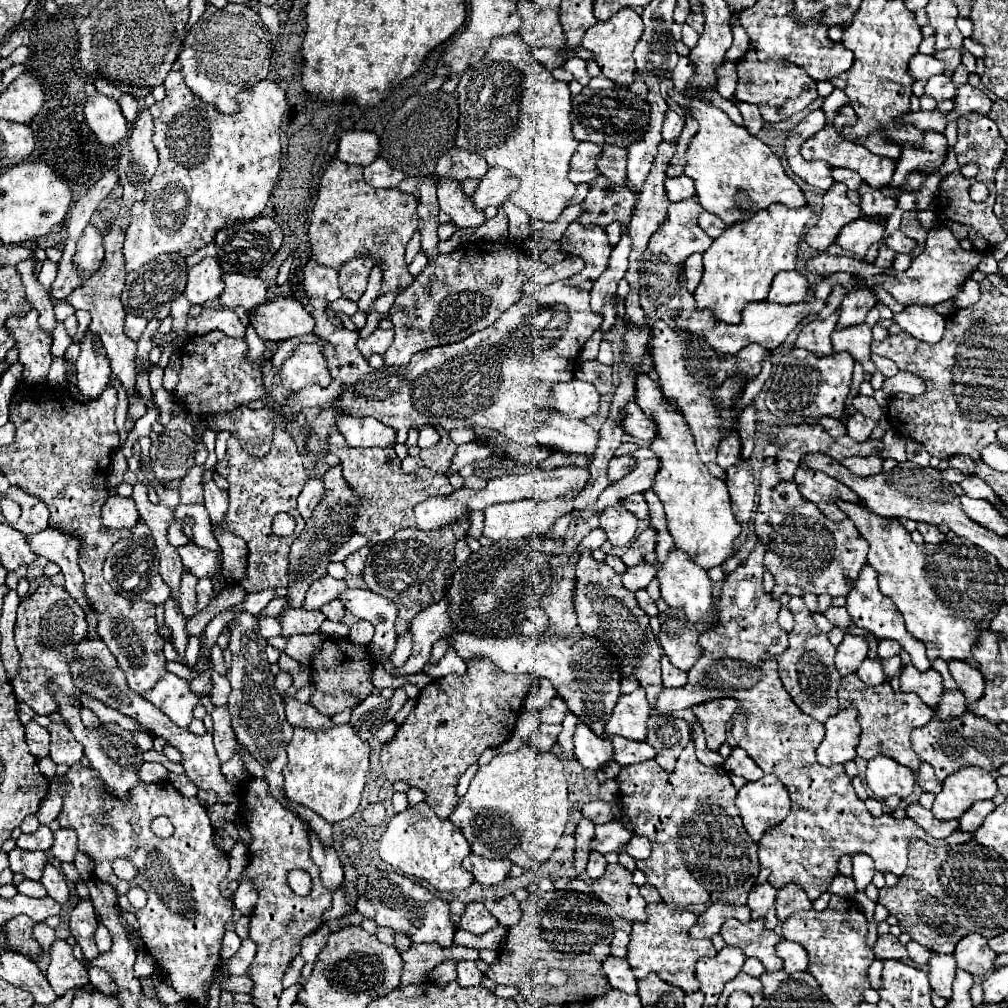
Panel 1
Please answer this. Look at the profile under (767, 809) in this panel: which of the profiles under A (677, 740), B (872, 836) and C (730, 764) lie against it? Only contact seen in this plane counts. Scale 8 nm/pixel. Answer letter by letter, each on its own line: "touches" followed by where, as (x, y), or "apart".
A: apart
B: touches (789, 800)
C: touches (756, 780)

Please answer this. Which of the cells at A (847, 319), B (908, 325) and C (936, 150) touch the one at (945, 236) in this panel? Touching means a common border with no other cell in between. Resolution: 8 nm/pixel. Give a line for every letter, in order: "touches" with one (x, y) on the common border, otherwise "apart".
A: touches (865, 290)
B: touches (919, 305)
C: apart

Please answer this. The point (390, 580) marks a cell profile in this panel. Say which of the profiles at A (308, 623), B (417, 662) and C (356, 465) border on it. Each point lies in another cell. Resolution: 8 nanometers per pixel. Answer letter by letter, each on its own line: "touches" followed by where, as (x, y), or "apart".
A: apart
B: touches (422, 610)
C: touches (393, 534)

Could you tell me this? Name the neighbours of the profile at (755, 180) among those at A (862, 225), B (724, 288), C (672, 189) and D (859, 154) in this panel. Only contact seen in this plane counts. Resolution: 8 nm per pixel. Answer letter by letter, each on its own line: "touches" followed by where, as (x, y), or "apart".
A: apart
B: touches (767, 207)
C: touches (692, 181)
D: apart

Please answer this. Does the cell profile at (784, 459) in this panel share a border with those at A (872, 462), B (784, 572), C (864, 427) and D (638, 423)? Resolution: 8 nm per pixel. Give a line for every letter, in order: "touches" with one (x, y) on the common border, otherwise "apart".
A: touches (858, 454)
B: touches (780, 474)
C: touches (854, 440)
D: apart

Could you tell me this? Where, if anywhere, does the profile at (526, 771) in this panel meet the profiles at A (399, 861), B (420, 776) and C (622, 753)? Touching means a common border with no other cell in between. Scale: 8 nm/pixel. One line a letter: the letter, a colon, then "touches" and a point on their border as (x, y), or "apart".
A: touches (461, 832)
B: touches (454, 808)
C: apart

